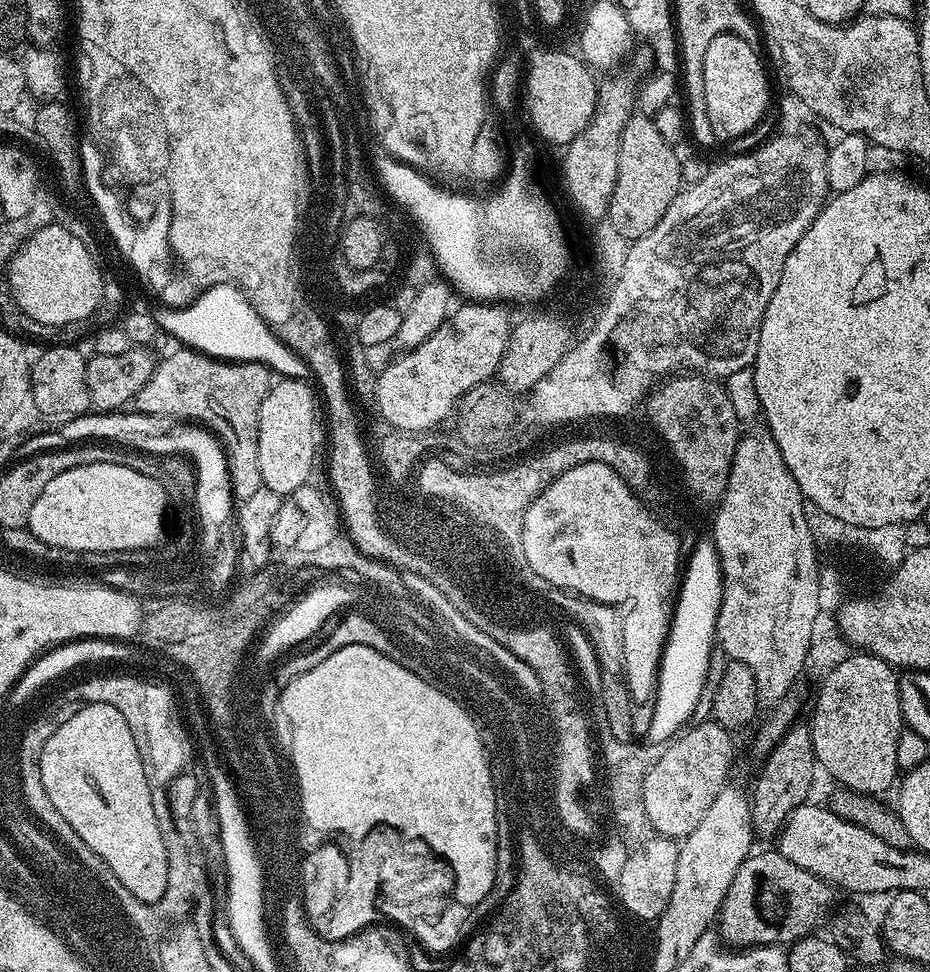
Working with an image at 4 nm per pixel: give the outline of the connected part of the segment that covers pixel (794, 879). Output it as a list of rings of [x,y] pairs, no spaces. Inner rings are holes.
[[[779,850],[758,852],[747,856],[738,866],[738,874],[734,874],[734,882],[730,882],[730,890],[724,895],[718,917],[721,935],[738,946],[791,946],[819,929],[816,927],[832,908],[833,889],[802,870],[802,866],[794,866]]]

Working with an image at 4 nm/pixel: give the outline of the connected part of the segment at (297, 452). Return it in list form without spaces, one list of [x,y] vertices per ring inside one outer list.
[[[285,378],[273,383],[262,402],[258,422],[258,466],[262,470],[263,487],[276,492],[280,498],[309,483],[308,475],[316,464],[316,406],[318,396],[311,383]]]

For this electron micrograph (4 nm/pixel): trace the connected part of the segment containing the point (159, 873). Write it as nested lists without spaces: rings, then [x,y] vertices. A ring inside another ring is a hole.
[[[90,704],[78,710],[74,718],[62,722],[54,730],[54,734],[48,736],[40,755],[40,773],[42,786],[46,794],[50,794],[50,802],[54,802],[54,810],[58,810],[58,814],[62,814],[62,818],[66,818],[70,826],[74,826],[74,834],[82,838],[82,842],[86,842],[86,846],[90,846],[94,854],[98,854],[98,858],[118,876],[118,882],[122,882],[122,886],[126,887],[134,898],[148,904],[158,902],[167,888],[166,846],[162,842],[162,830],[158,830],[158,818],[154,818],[154,805],[150,803],[150,786],[146,782],[146,774],[142,766],[142,753],[138,750],[138,746],[134,746],[134,734],[130,734],[130,726],[126,726],[126,718],[122,718],[122,714],[114,710],[114,706],[105,704]]]

